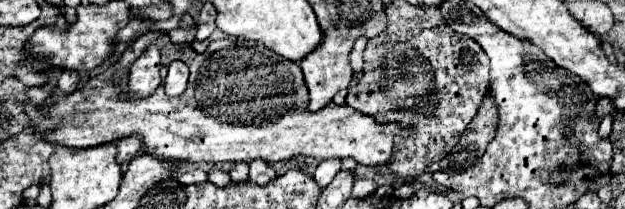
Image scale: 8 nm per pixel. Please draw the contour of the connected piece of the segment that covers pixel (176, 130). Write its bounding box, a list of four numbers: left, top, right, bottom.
[24,32,404,166]

